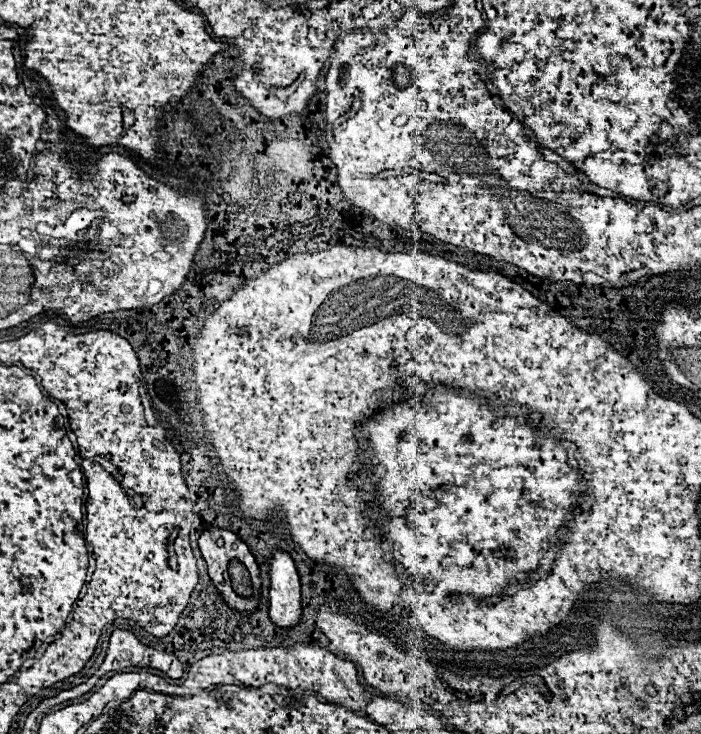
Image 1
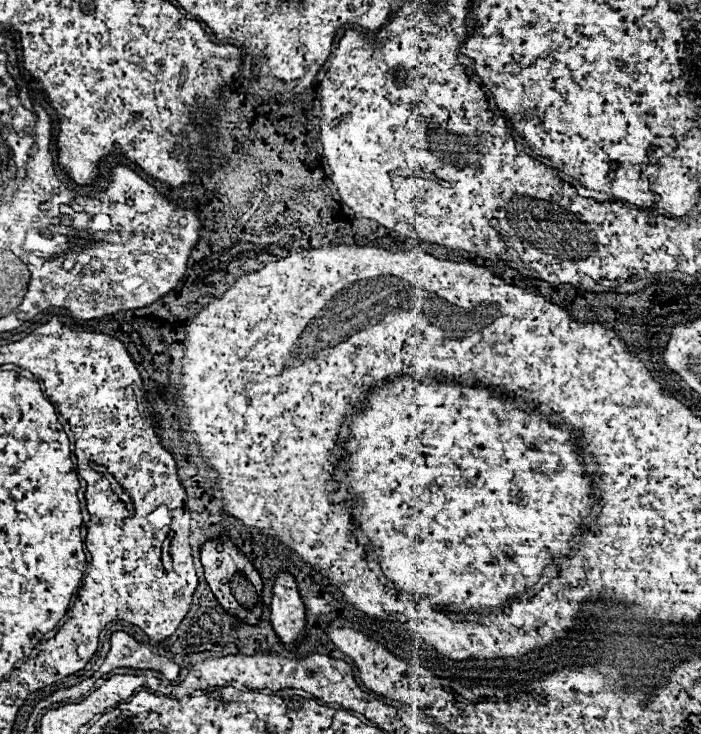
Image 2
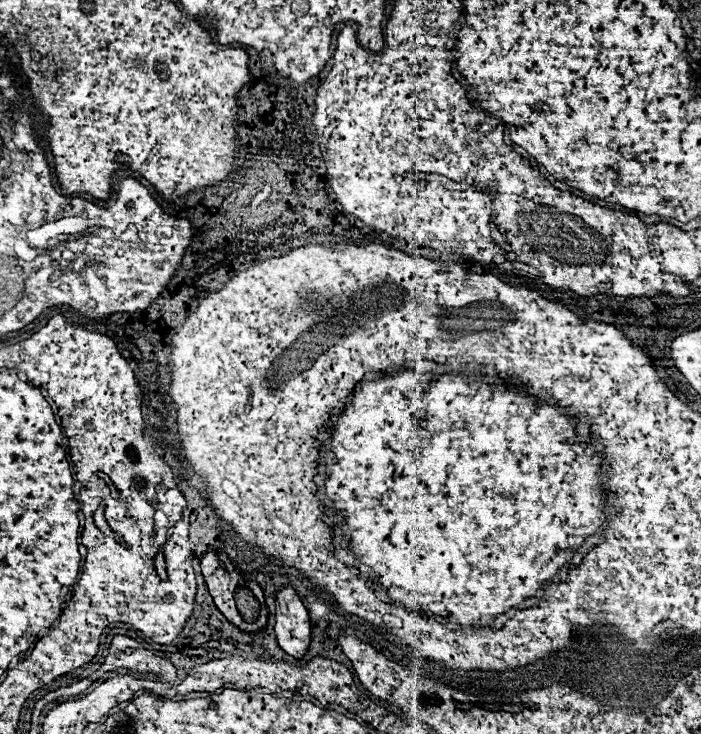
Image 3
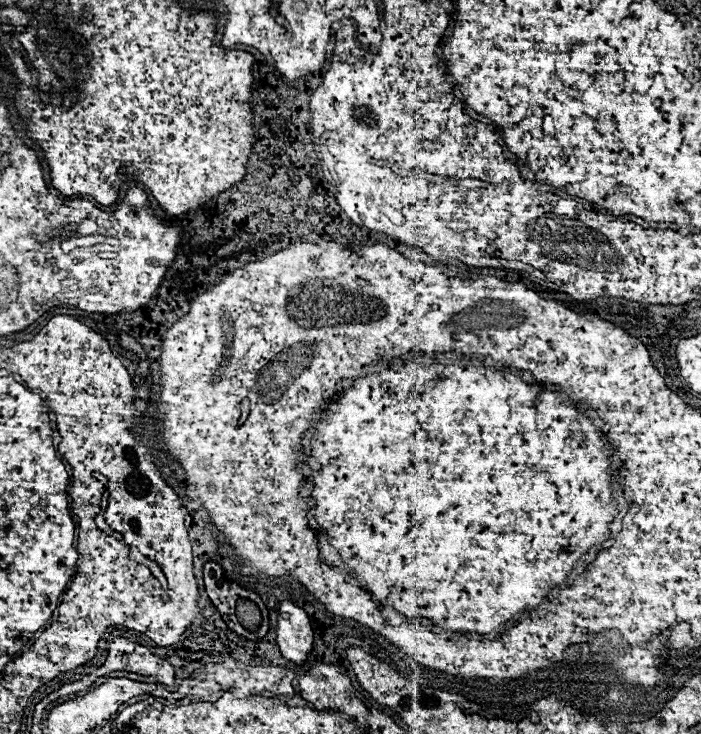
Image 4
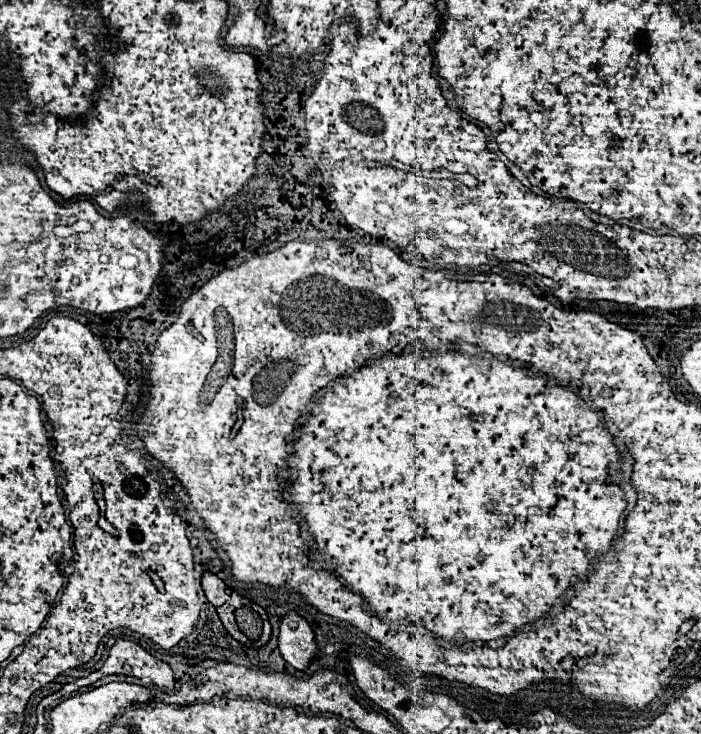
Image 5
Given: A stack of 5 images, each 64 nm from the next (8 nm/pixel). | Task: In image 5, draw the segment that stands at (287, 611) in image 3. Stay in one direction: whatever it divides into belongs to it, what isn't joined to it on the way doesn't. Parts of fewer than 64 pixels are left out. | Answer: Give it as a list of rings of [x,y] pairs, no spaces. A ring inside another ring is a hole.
[[[288,610],[280,624],[278,648],[282,658],[296,670],[306,670],[310,660],[316,656],[316,640],[310,624],[298,614]]]

